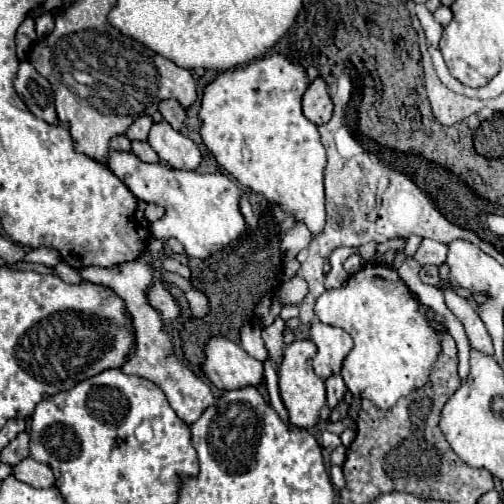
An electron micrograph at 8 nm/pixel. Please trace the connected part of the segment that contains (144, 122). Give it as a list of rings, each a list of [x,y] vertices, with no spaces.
[[[149,115],[137,117],[137,121],[133,121],[133,125],[127,129],[127,133],[125,133],[125,135],[127,135],[129,139],[139,139],[139,141],[145,141],[151,125],[153,125],[153,119],[151,119]]]

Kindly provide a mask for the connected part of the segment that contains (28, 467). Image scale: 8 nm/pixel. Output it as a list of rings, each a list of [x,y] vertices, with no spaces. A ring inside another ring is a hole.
[[[27,457],[19,465],[15,465],[13,475],[19,481],[29,483],[31,487],[39,487],[39,489],[47,489],[47,487],[55,485],[53,469],[49,469],[49,465],[45,465],[45,463],[33,461],[33,457]]]

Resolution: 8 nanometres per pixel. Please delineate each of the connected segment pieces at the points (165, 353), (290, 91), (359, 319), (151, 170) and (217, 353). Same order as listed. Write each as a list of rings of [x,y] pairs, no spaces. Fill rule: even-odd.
[[[151,239],[149,241],[151,259],[149,261],[129,261],[129,263],[123,263],[117,267],[85,267],[79,271],[79,275],[91,283],[109,285],[125,301],[125,305],[133,317],[133,327],[135,327],[135,337],[137,337],[137,353],[133,359],[125,361],[125,365],[121,365],[119,369],[127,375],[139,375],[139,377],[145,377],[145,379],[157,383],[161,387],[161,391],[167,395],[167,401],[169,401],[171,409],[177,413],[177,417],[181,421],[185,421],[187,425],[191,425],[201,417],[201,413],[209,405],[215,403],[215,397],[213,397],[211,389],[199,377],[195,377],[185,365],[181,365],[173,357],[169,333],[165,331],[157,311],[145,299],[145,291],[147,291],[149,283],[153,281],[155,271],[159,269],[163,249],[165,249],[163,239]]]
[[[275,51],[235,69],[219,71],[217,77],[203,89],[199,107],[199,133],[207,149],[215,155],[217,163],[227,173],[231,173],[239,183],[247,185],[249,189],[263,193],[285,213],[291,213],[295,215],[295,219],[305,221],[311,233],[319,233],[325,227],[323,173],[327,165],[327,155],[317,125],[313,125],[301,109],[301,97],[307,87],[307,69],[295,57],[287,57]]]
[[[371,263],[351,275],[343,287],[329,289],[317,299],[317,319],[325,325],[341,327],[355,341],[341,371],[341,377],[353,395],[373,401],[379,409],[389,409],[399,397],[405,397],[427,383],[441,345],[439,333],[429,327],[423,311],[425,307],[411,295],[393,267]]]
[[[109,149],[107,167],[133,191],[137,199],[159,203],[159,205],[147,205],[145,209],[147,219],[155,221],[151,225],[151,233],[163,239],[175,237],[185,247],[189,257],[205,259],[213,251],[223,249],[225,245],[239,239],[239,235],[247,231],[245,219],[239,213],[241,193],[237,185],[221,173],[201,175],[195,171],[179,171],[173,169],[171,165],[165,165],[163,161],[145,163],[131,151],[127,153],[115,149]],[[161,205],[165,209],[161,209]]]
[[[213,337],[207,345],[205,345],[205,365],[203,365],[205,375],[209,377],[209,381],[223,391],[231,391],[231,389],[243,389],[243,387],[257,387],[263,381],[263,363],[257,361],[255,357],[251,357],[249,353],[245,353],[243,347],[239,347],[237,343],[225,339],[225,337]]]

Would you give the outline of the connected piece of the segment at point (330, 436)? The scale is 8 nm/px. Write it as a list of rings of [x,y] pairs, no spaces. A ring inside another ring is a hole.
[[[324,431],[321,435],[320,444],[326,452],[331,453],[342,443],[338,435],[329,431]]]

